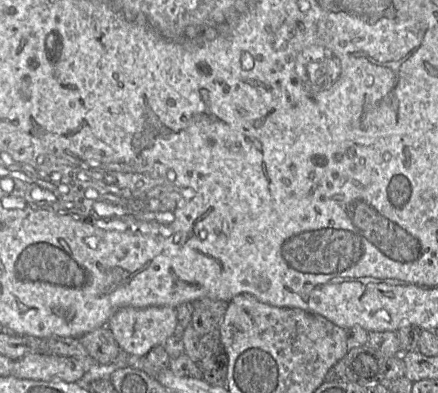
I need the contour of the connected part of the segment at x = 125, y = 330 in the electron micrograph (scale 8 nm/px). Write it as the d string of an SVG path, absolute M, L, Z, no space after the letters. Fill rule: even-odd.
M150 306L146 308L124 307L119 309L108 321L106 327L111 330L122 353L143 357L157 345L163 345L167 338L174 335L177 328L177 310L168 306Z

